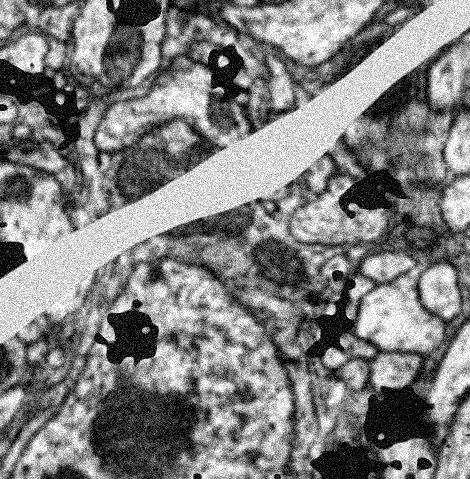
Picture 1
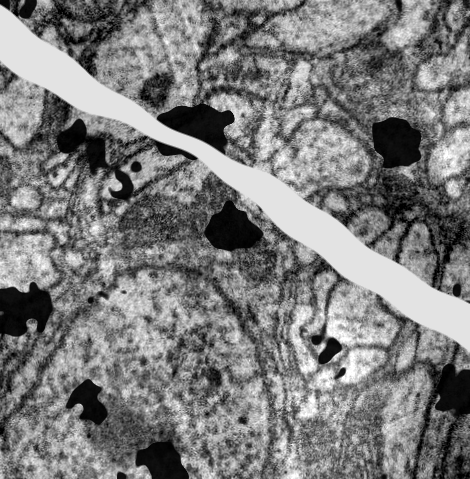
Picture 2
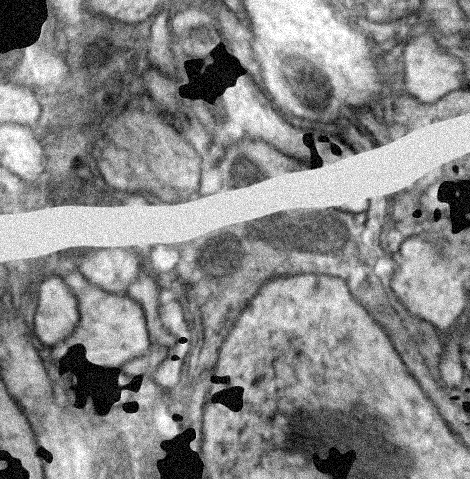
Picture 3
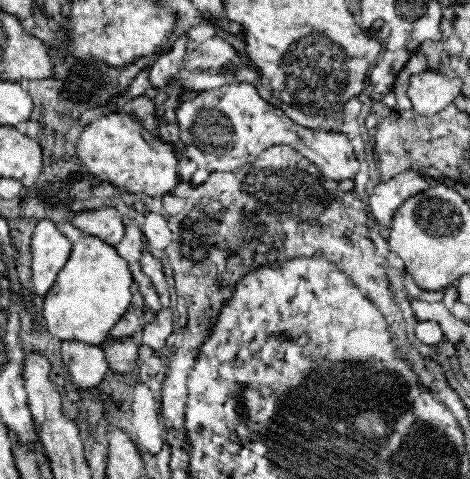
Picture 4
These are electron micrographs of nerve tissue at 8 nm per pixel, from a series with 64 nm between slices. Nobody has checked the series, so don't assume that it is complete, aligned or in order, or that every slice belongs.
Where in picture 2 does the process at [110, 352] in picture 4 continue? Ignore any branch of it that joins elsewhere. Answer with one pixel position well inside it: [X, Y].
[325, 379]

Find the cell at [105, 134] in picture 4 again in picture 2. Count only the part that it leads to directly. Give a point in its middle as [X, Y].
[323, 156]

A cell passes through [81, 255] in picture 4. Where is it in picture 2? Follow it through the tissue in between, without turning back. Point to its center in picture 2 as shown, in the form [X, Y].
[357, 317]

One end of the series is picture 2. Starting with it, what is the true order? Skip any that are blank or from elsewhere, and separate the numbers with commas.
2, 3, 1, 4

